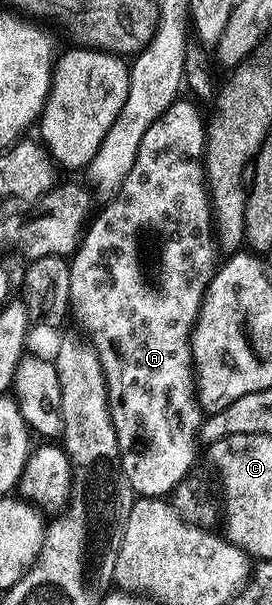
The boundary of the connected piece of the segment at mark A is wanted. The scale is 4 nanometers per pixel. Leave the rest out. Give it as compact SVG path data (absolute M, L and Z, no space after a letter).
M176 101L171 104L149 129L145 129L145 137L141 141L141 149L137 149L137 161L133 169L129 169L129 177L121 185L114 199L106 204L107 207L99 217L86 228L85 234L80 238L75 254L70 256L71 272L69 273L69 297L71 298L70 314L79 322L81 330L87 334L86 342L95 351L100 359L101 369L104 370L105 381L108 387L108 409L111 411L113 429L116 430L119 442L119 455L125 460L125 476L128 477L136 496L157 499L172 494L176 485L182 481L191 468L196 466L195 443L199 439L199 426L202 425L205 415L195 398L195 373L191 366L191 330L199 316L199 306L203 295L207 291L209 281L215 275L217 262L217 248L215 233L211 218L211 198L207 196L207 178L203 176L203 146L207 140L207 128L204 116L199 116L196 104Z

